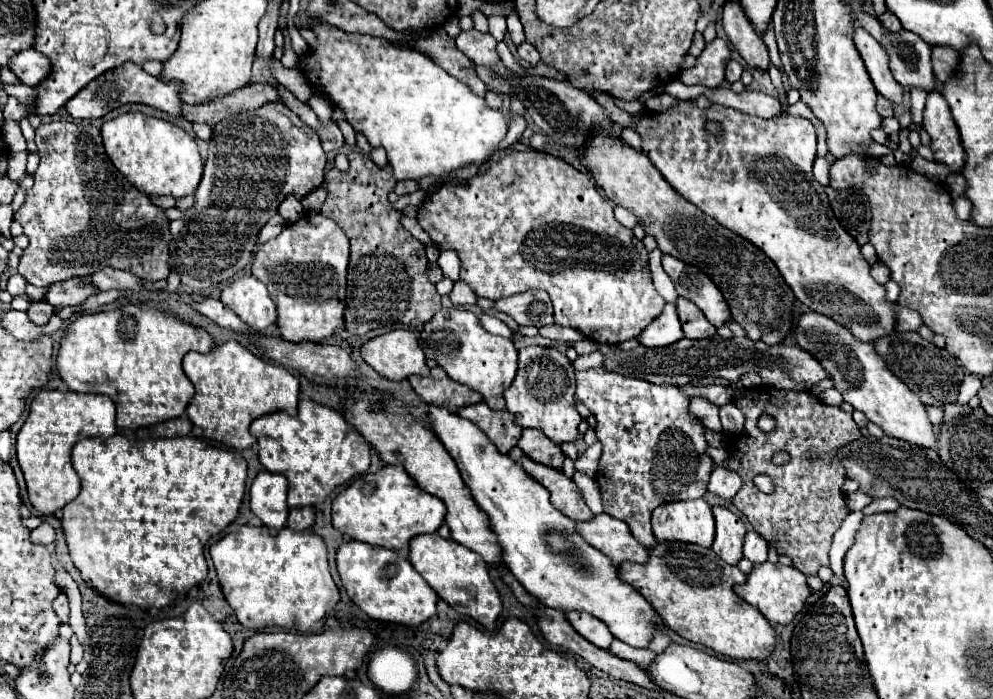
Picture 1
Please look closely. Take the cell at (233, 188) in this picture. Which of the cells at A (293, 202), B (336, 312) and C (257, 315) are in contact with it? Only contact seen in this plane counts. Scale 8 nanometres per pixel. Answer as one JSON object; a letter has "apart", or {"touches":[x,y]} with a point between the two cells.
{"A":{"touches":[285,197]},"B":{"touches":[253,254]},"C":{"touches":[232,278]}}

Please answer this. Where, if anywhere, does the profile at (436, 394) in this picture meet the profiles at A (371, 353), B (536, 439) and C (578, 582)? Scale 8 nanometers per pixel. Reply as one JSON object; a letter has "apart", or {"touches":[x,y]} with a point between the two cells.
{"A":{"touches":[419,375]},"B":"apart","C":{"touches":[442,407]}}

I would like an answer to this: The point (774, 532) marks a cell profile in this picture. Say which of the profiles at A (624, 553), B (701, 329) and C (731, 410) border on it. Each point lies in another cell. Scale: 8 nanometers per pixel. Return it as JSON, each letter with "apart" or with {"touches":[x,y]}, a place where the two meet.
{"A":"apart","B":{"touches":[784,389]},"C":{"touches":[744,420]}}

